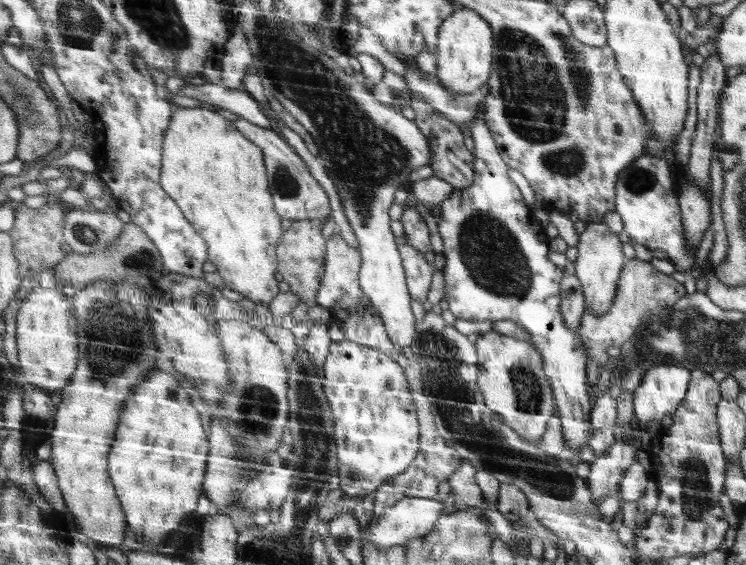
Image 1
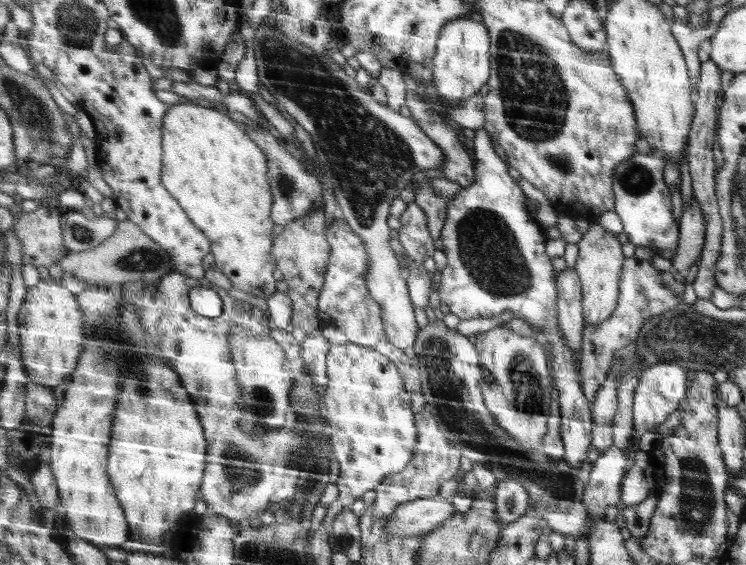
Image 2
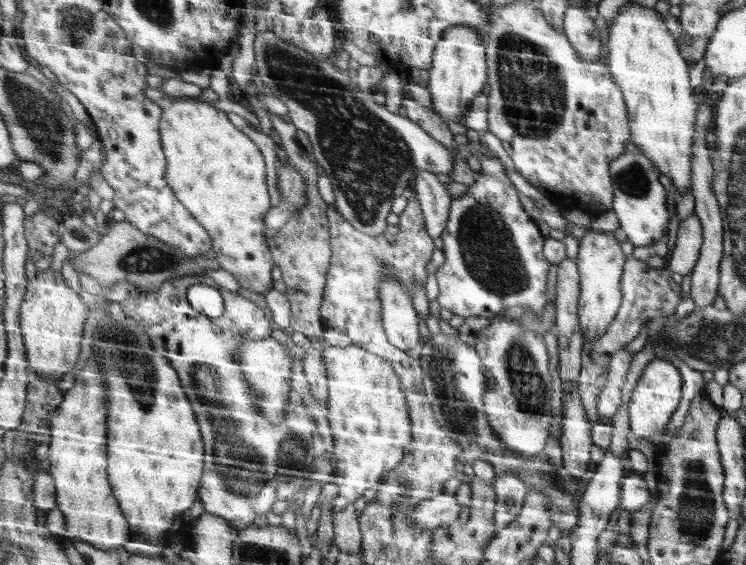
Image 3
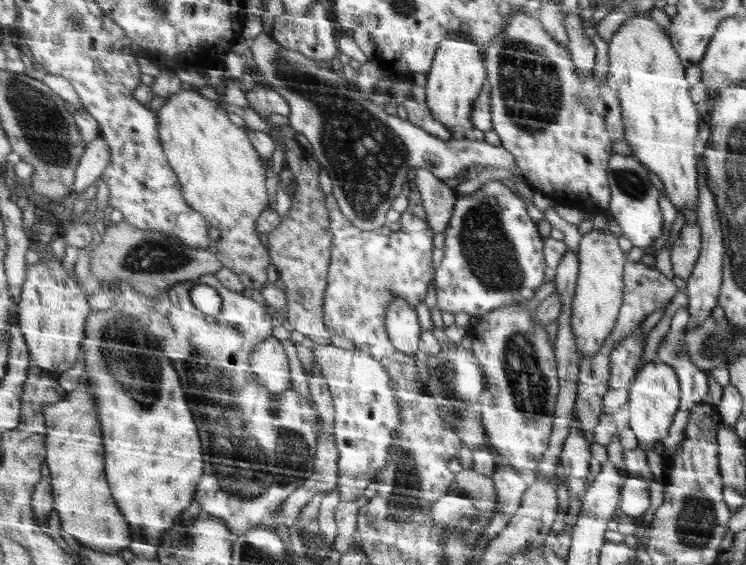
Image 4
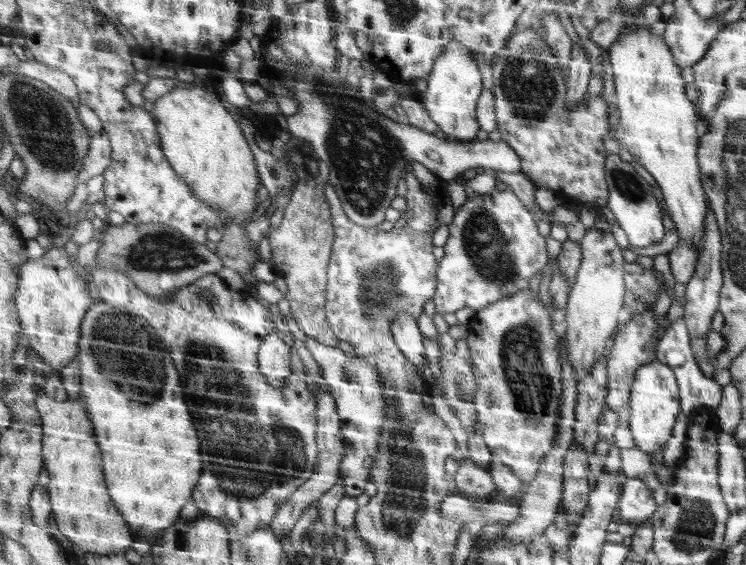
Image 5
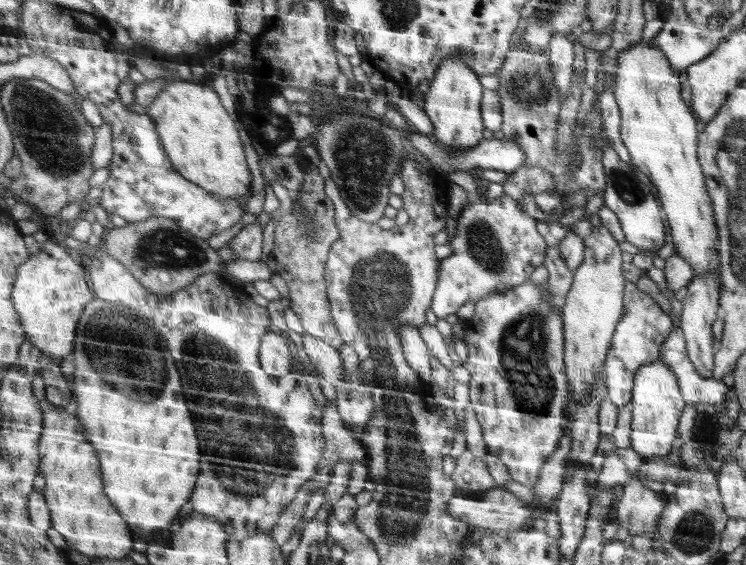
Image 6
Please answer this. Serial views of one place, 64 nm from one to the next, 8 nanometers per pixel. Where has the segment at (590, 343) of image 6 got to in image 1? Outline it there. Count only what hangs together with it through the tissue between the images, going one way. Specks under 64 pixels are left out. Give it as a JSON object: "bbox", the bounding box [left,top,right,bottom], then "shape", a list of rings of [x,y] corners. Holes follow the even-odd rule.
{"bbox":[575,222,625,314],"shape":[[[605,222],[587,224],[585,230],[579,234],[579,242],[577,242],[575,278],[581,282],[585,306],[591,312],[605,314],[611,308],[617,294],[619,278],[621,278],[619,272],[623,272],[621,266],[625,266],[625,256],[621,254],[621,242],[617,240],[617,236],[607,230]]]}

